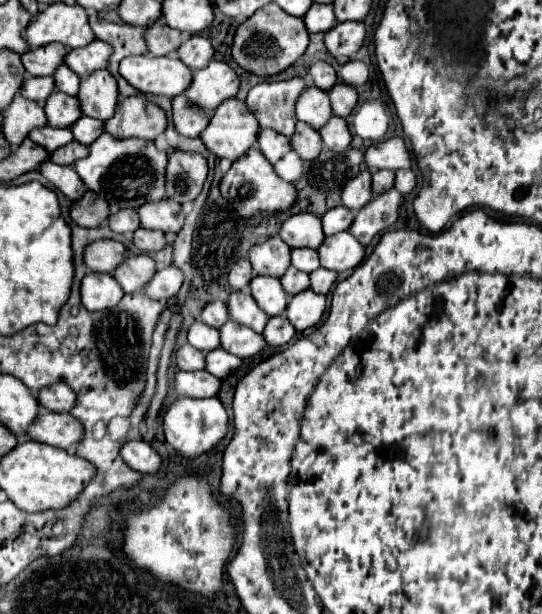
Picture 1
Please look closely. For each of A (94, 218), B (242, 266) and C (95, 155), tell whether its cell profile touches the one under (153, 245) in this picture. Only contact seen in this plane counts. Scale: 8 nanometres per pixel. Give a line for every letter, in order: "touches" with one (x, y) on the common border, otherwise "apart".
A: apart
B: apart
C: apart

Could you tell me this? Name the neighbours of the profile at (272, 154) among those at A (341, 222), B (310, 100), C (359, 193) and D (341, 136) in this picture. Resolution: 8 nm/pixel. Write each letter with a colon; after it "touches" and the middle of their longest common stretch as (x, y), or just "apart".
A: apart
B: apart
C: apart
D: apart

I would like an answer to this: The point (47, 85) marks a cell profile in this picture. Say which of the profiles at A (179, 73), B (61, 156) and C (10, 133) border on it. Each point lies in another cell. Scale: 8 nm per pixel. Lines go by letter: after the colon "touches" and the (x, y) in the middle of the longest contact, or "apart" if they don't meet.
A: apart
B: apart
C: touches (30, 99)

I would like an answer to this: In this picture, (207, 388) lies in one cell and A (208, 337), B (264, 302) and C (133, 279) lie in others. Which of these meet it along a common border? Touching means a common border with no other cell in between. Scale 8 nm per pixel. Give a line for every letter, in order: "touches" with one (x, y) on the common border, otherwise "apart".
A: apart
B: apart
C: apart

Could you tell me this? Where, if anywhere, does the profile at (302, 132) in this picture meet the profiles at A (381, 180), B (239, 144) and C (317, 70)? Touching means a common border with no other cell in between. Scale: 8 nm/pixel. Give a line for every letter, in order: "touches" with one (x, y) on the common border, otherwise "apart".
A: apart
B: apart
C: apart

